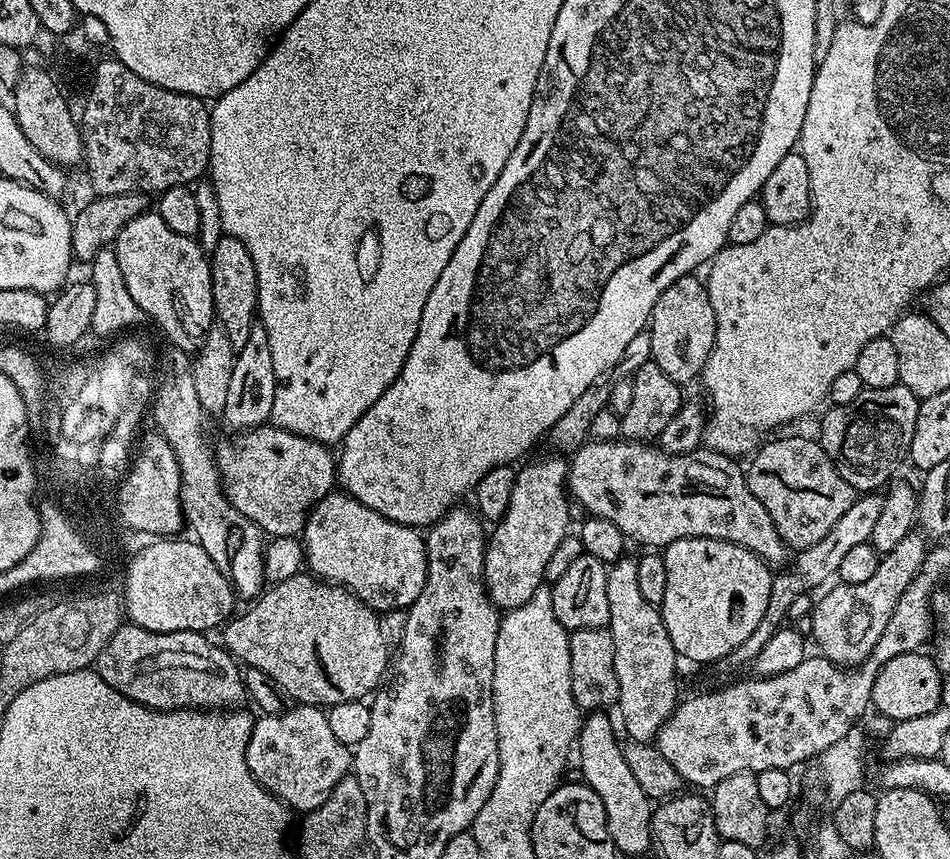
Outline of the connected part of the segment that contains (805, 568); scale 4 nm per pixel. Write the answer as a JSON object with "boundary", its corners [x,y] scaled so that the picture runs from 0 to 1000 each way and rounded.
{"boundary":[[[926,575],[902,576],[897,583],[895,594],[891,594],[891,598],[886,598],[886,603],[882,603],[882,608],[878,608],[878,612],[874,612],[874,619],[867,626],[857,631],[851,638],[841,639],[837,644],[838,658],[835,661],[826,660],[821,664],[826,664],[826,666],[818,665],[814,669],[811,711],[804,716],[802,724],[798,724],[794,738],[789,738],[789,743],[785,743],[785,747],[781,747],[781,752],[774,754],[764,765],[764,773],[771,778],[779,778],[782,773],[783,776],[791,774],[793,766],[798,761],[798,757],[802,757],[802,752],[806,752],[807,745],[817,736],[817,732],[829,722],[829,711],[832,704],[836,702],[836,696],[840,696],[844,692],[844,687],[855,687],[851,685],[861,683],[866,675],[872,675],[875,671],[877,674],[886,659],[886,648],[898,636],[913,633],[917,630],[920,611],[924,608],[924,597],[928,594],[929,583],[931,579]]]}

